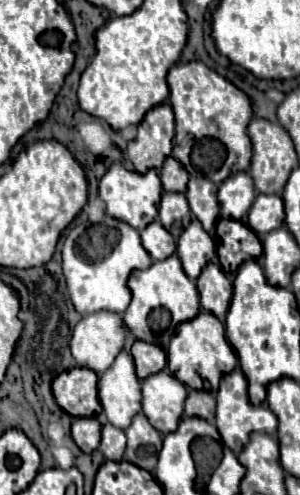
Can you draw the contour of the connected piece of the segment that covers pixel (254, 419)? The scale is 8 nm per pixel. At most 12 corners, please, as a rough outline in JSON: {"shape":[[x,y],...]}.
{"shape":[[236,368],[216,394],[216,428],[238,456],[250,432],[276,434],[270,408],[248,400]]}

